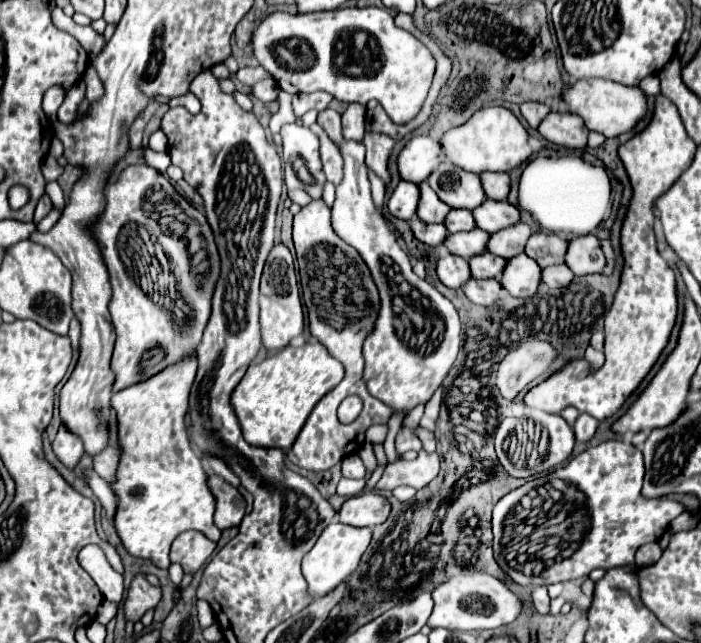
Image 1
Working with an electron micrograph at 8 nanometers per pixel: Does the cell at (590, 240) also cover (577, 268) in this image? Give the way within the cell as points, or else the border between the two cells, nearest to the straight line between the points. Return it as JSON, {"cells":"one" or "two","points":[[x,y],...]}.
{"cells":"one","points":[[584,254]]}

